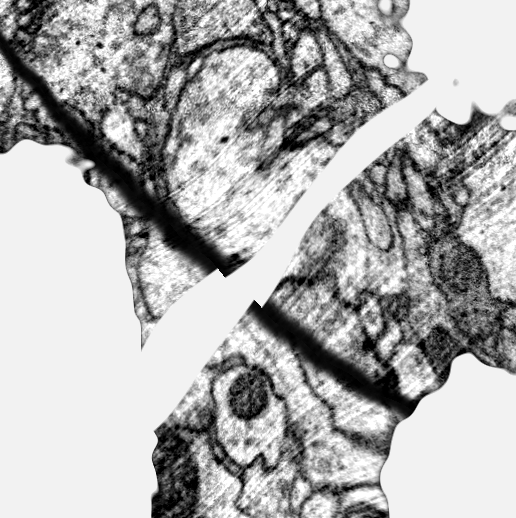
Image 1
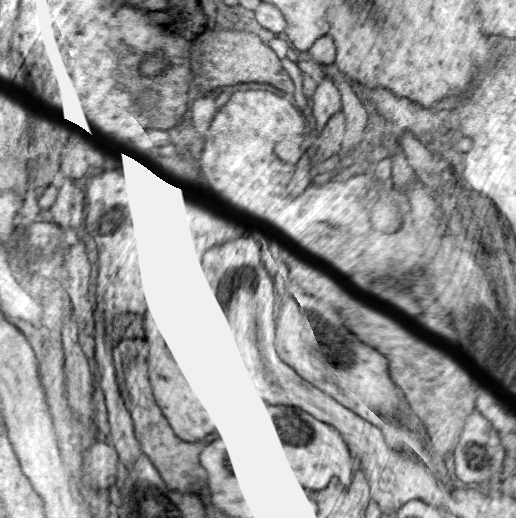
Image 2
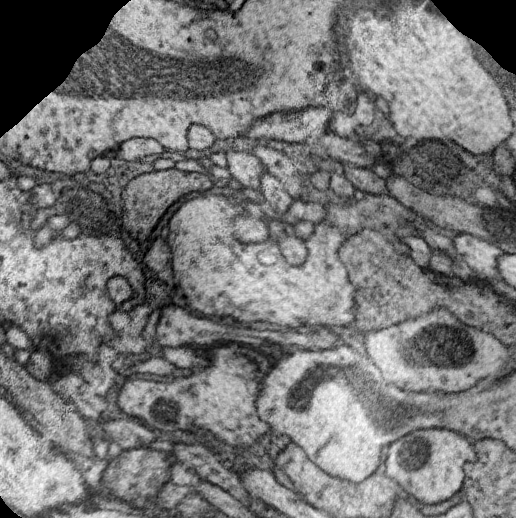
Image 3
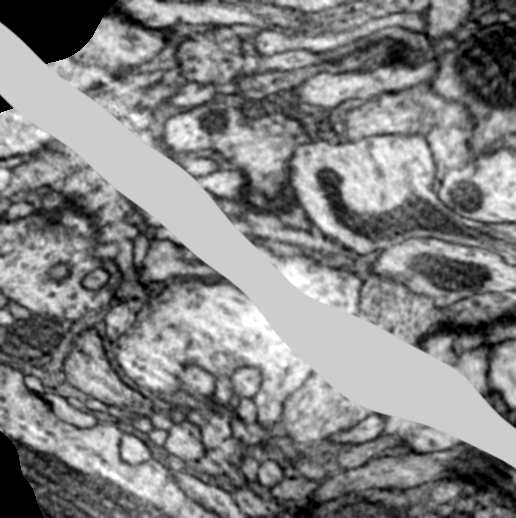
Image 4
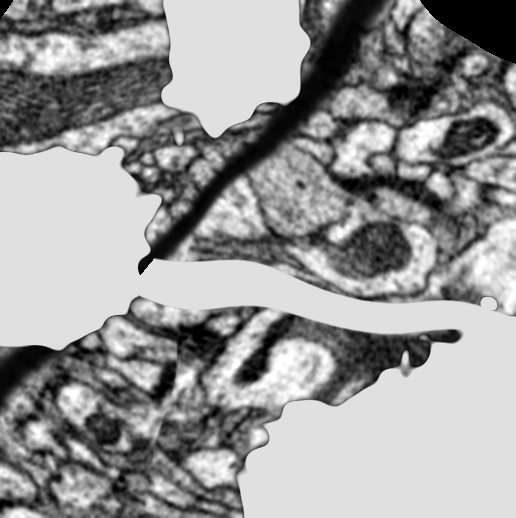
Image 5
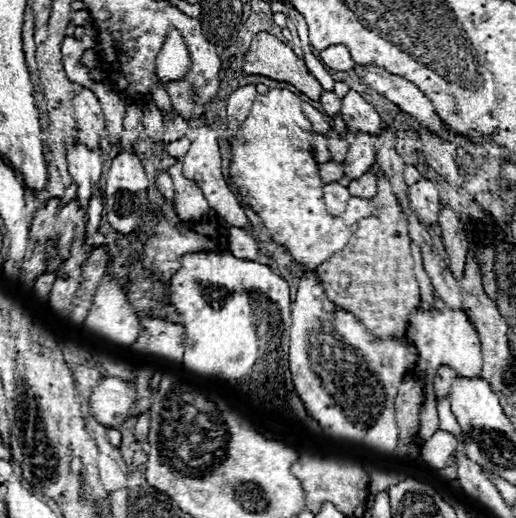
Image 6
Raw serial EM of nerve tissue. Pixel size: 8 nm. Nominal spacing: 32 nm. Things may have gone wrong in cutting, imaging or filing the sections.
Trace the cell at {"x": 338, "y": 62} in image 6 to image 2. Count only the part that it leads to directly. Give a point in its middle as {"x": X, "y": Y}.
{"x": 324, "y": 50}

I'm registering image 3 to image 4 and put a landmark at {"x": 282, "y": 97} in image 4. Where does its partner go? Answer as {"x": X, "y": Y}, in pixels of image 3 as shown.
{"x": 225, "y": 458}

